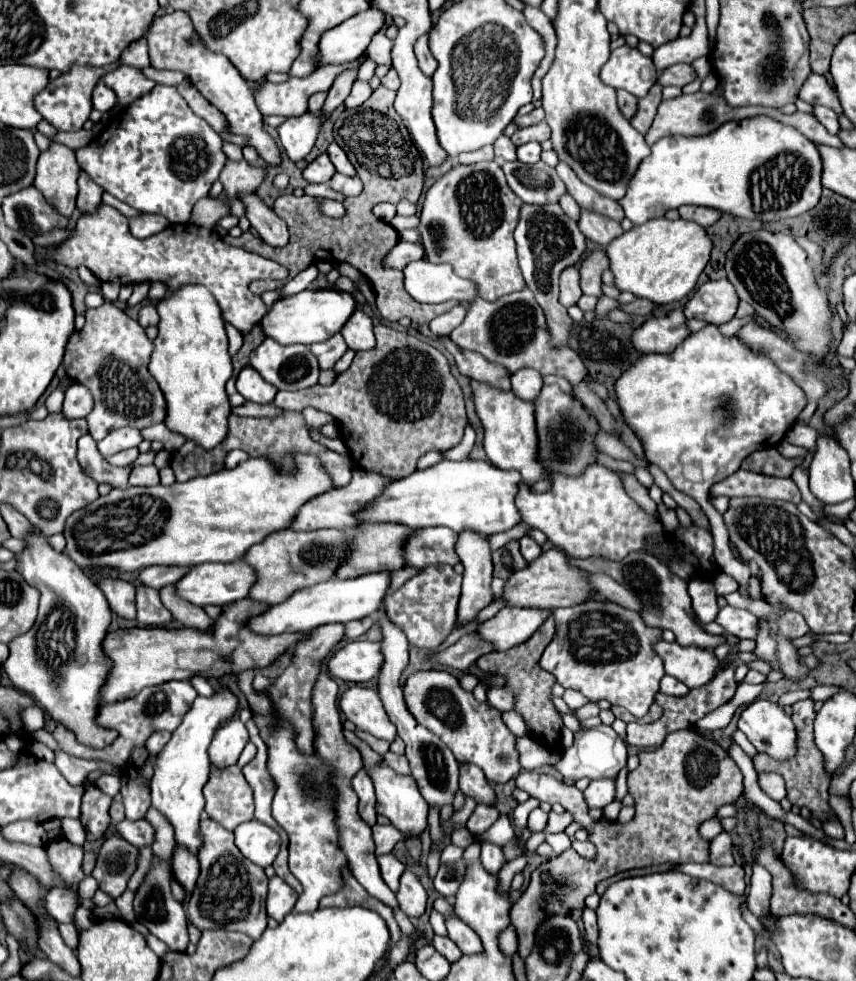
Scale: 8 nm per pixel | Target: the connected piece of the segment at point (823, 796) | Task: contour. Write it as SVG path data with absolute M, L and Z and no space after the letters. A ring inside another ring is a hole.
M812 698L800 700L792 706L794 714L792 720L798 730L798 754L790 762L778 762L774 758L766 758L766 754L756 754L754 756L754 766L756 772L776 772L784 778L786 790L788 790L788 800L794 806L806 806L818 820L834 814L828 806L828 788L830 788L830 774L824 768L824 754L818 750L814 742L814 702Z

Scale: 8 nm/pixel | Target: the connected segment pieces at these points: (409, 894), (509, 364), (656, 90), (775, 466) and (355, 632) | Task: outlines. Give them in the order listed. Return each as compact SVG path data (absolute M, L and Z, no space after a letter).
M406 870L400 878L400 890L396 892L400 910L408 918L420 918L426 910L426 890L422 888L420 880L416 878L414 872Z
M528 288L522 292L502 296L496 302L474 298L468 306L468 314L464 322L452 330L450 340L454 340L464 350L482 354L492 364L504 366L510 374L522 368L532 368L538 370L542 376L548 374L562 376L572 386L578 386L580 380L588 374L582 360L570 346L566 344L552 346L550 330L546 326L546 316Z
M656 84L650 88L650 92L644 96L644 98L638 98L638 110L636 114L632 116L630 124L640 132L640 134L646 134L646 130L650 128L650 122L654 120L654 114L656 114L656 108L660 104L660 92L662 88Z
M776 448L756 450L742 462L744 470L766 474L766 476L790 476L800 466L798 458L784 458Z
M369 616L360 619L360 620L353 620L346 624L346 634L342 640L348 642L351 639L356 639L365 632L367 632L373 622Z

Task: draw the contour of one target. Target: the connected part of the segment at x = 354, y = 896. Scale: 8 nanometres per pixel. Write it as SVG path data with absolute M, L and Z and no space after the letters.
M346 870L344 872L344 888L334 894L334 896L326 896L320 900L320 908L348 908L348 906L362 906L362 908L368 908L368 910L374 910L376 914L380 914L390 930L390 946L394 946L402 934L400 934L400 928L394 920L394 914L388 906L384 906L382 902L374 900L372 896L366 894L366 890L356 882L356 878L352 878L352 874Z

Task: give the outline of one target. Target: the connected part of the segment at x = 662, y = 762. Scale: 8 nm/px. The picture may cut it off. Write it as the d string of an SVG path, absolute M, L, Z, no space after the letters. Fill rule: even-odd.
M680 730L666 738L666 742L656 750L640 750L638 752L640 766L629 772L627 777L628 792L633 796L636 803L636 816L634 822L620 824L620 822L594 822L588 816L588 806L582 798L582 792L576 786L568 786L562 780L550 776L550 774L538 774L538 772L522 772L516 776L516 786L520 790L526 790L532 798L548 802L548 804L562 804L568 812L572 812L576 822L582 822L584 828L590 834L590 842L596 844L598 856L594 860L584 860L573 849L566 850L561 855L546 860L540 864L538 870L532 872L530 886L520 896L520 900L512 906L510 918L516 926L518 934L518 954L526 958L534 944L534 934L538 930L538 922L546 918L546 914L568 914L574 908L584 908L584 898L588 894L594 894L594 888L600 880L610 878L618 872L632 870L632 868L644 868L644 866L658 866L658 864L684 864L684 862L708 862L708 842L698 836L698 826L712 818L716 814L716 808L722 804L732 804L740 792L742 792L742 778L736 762L714 742L702 738L700 734L692 730Z

